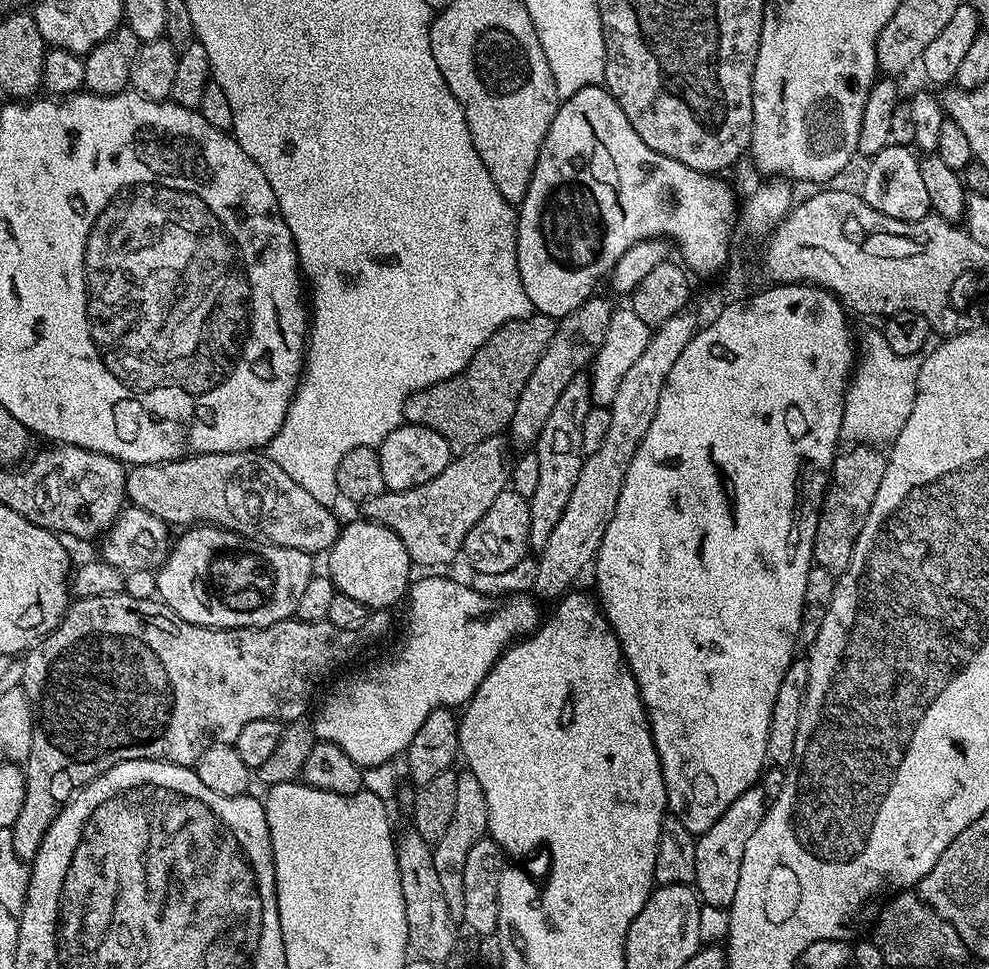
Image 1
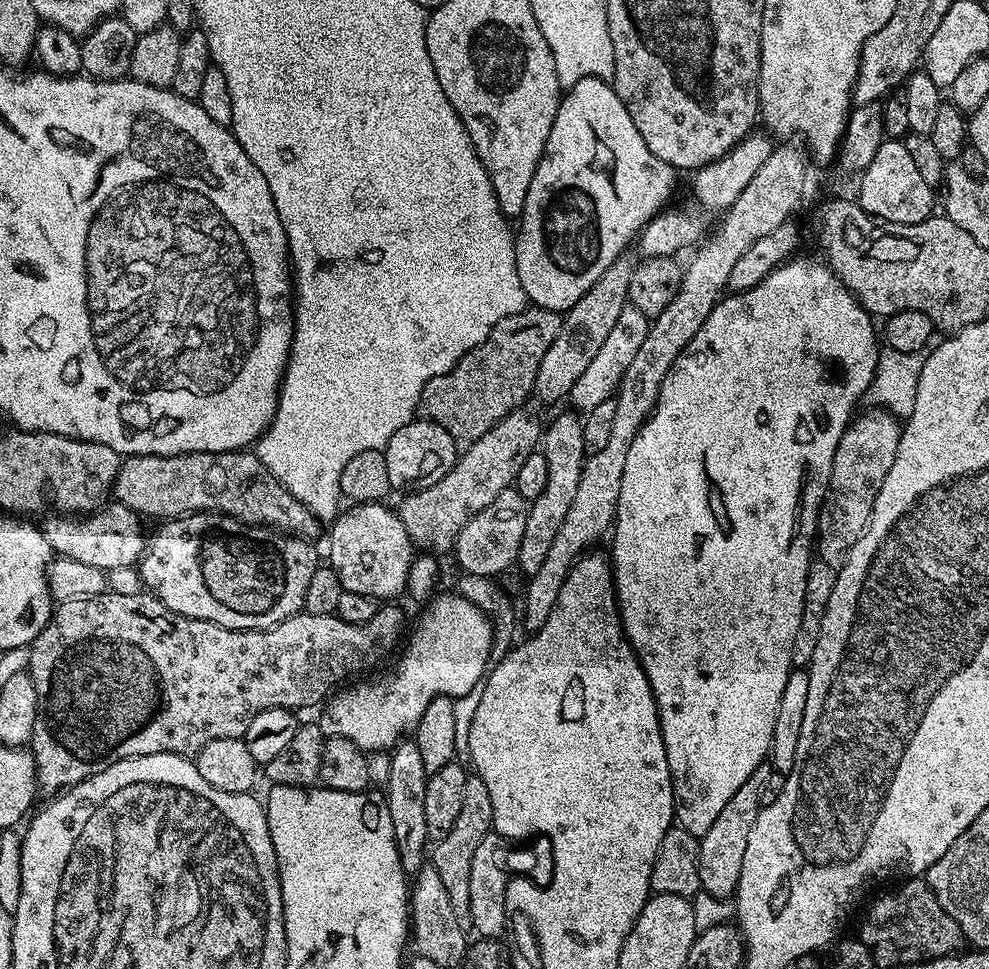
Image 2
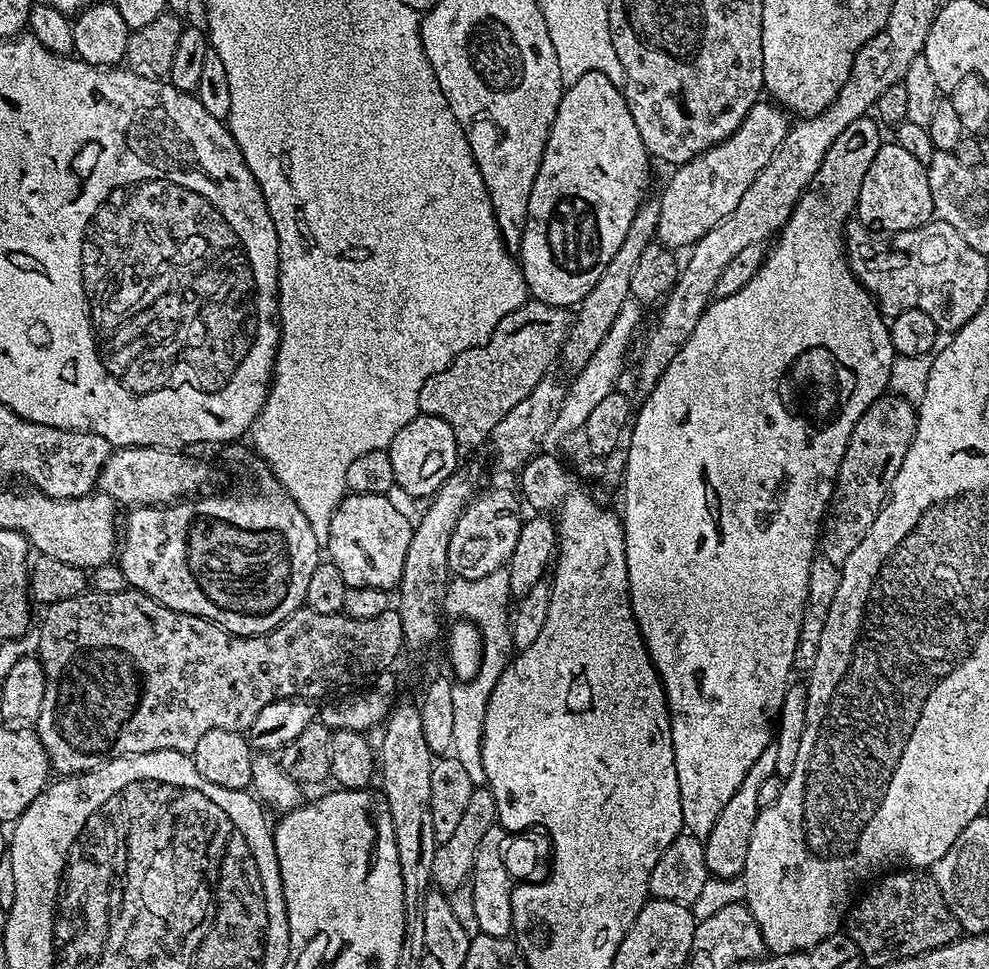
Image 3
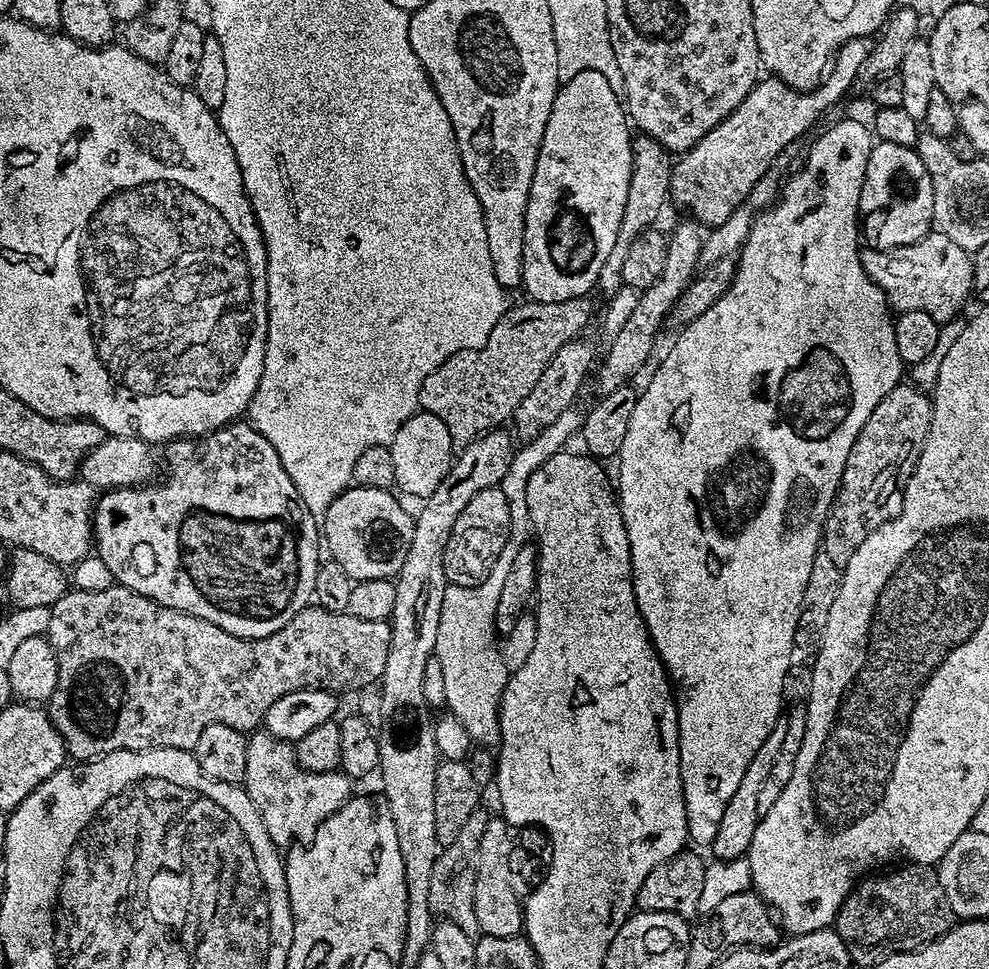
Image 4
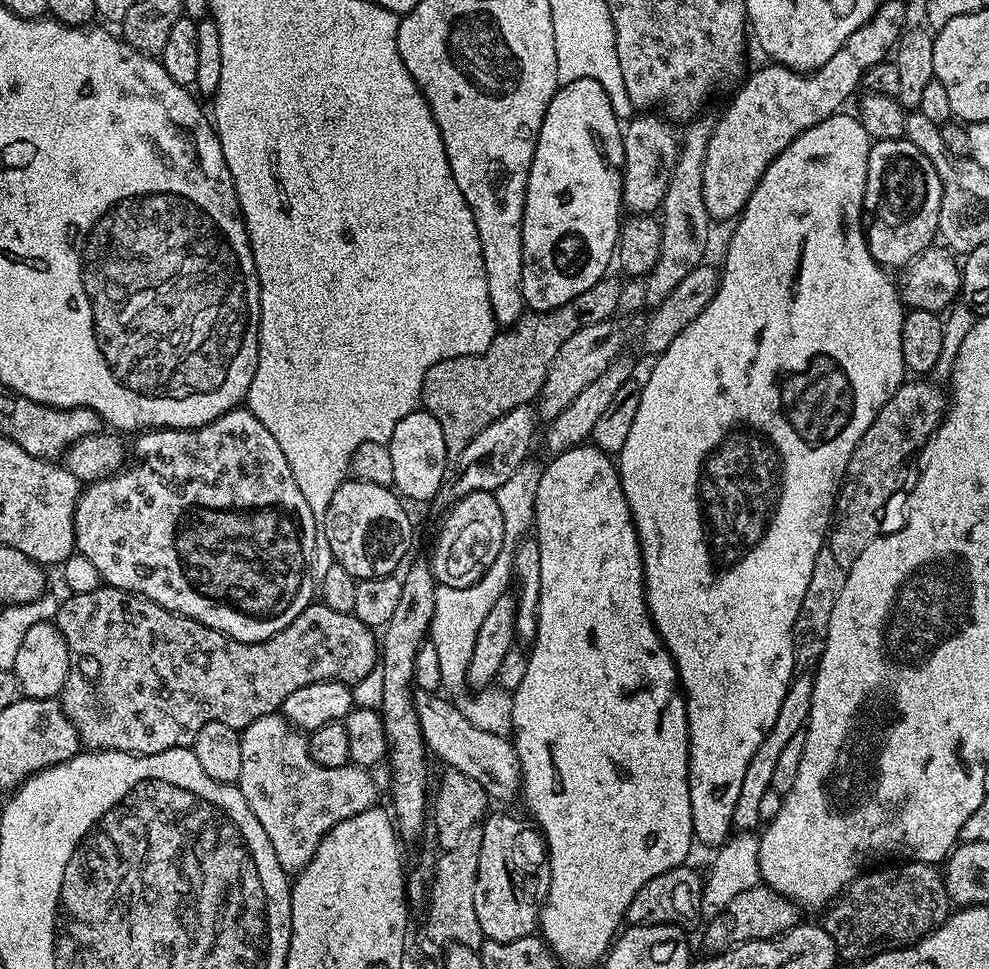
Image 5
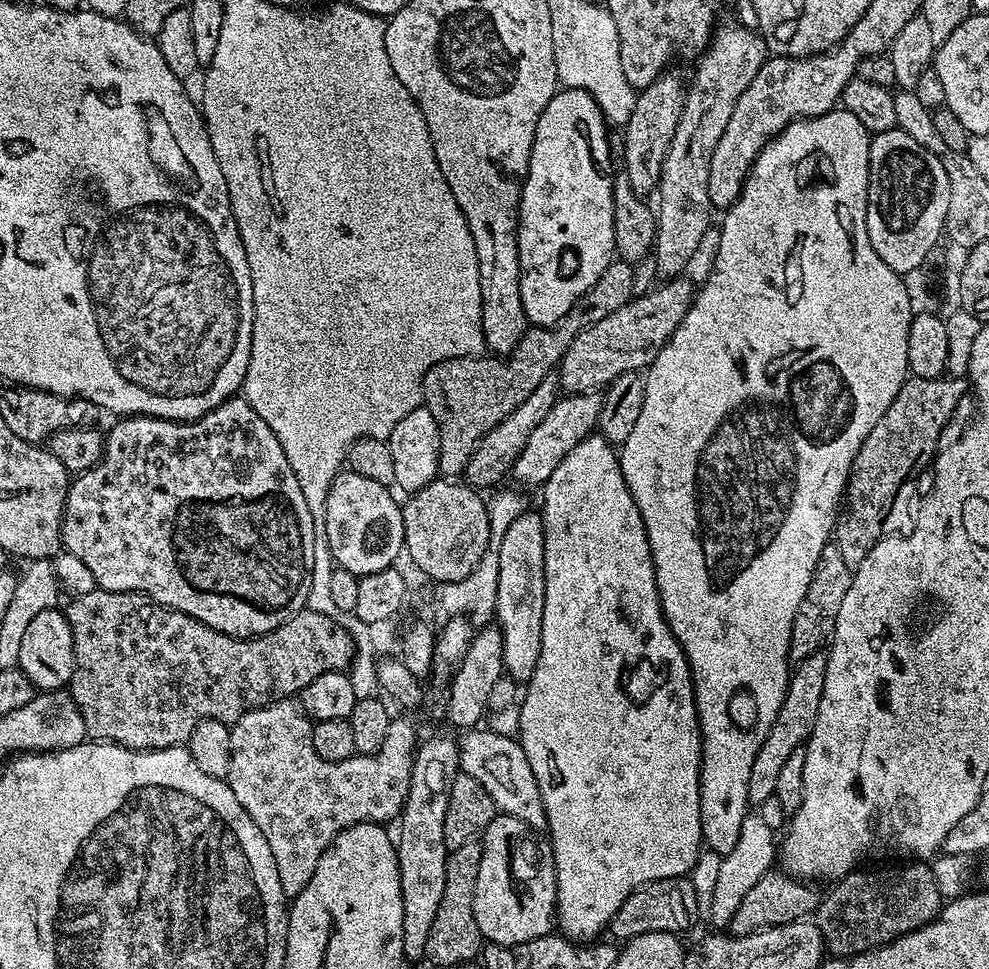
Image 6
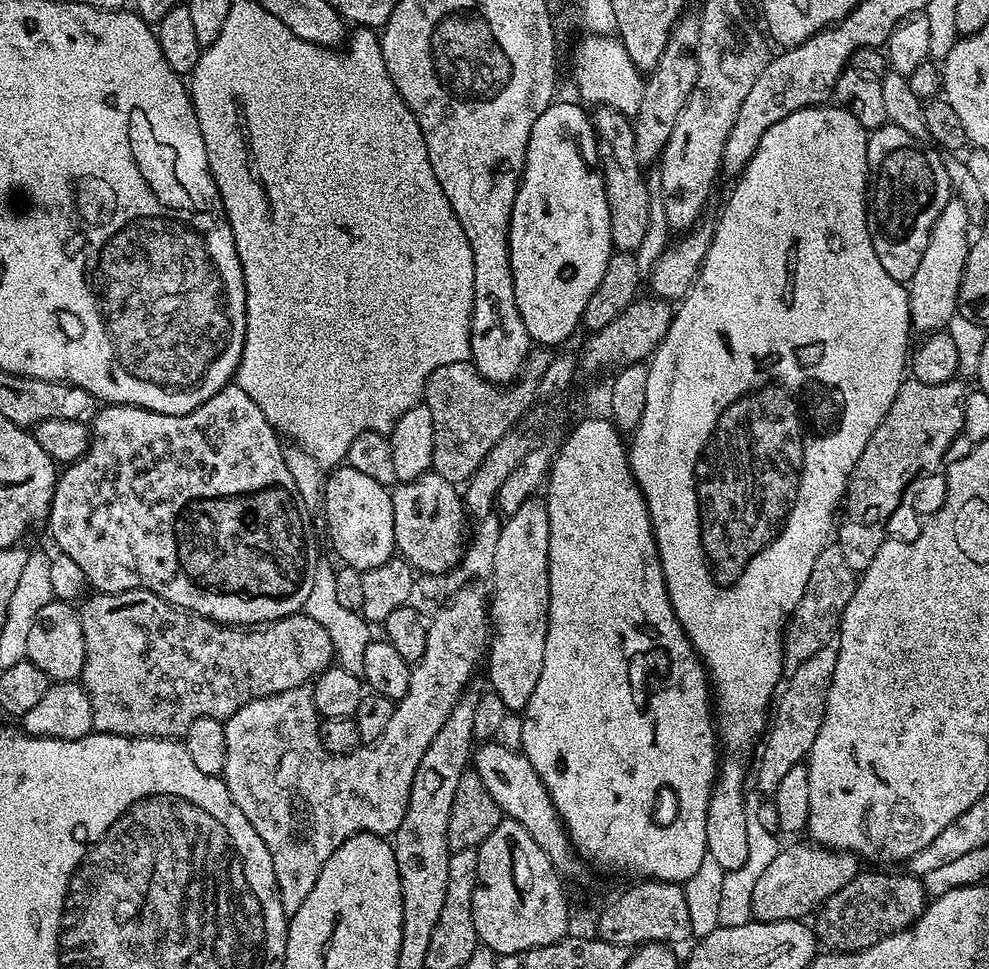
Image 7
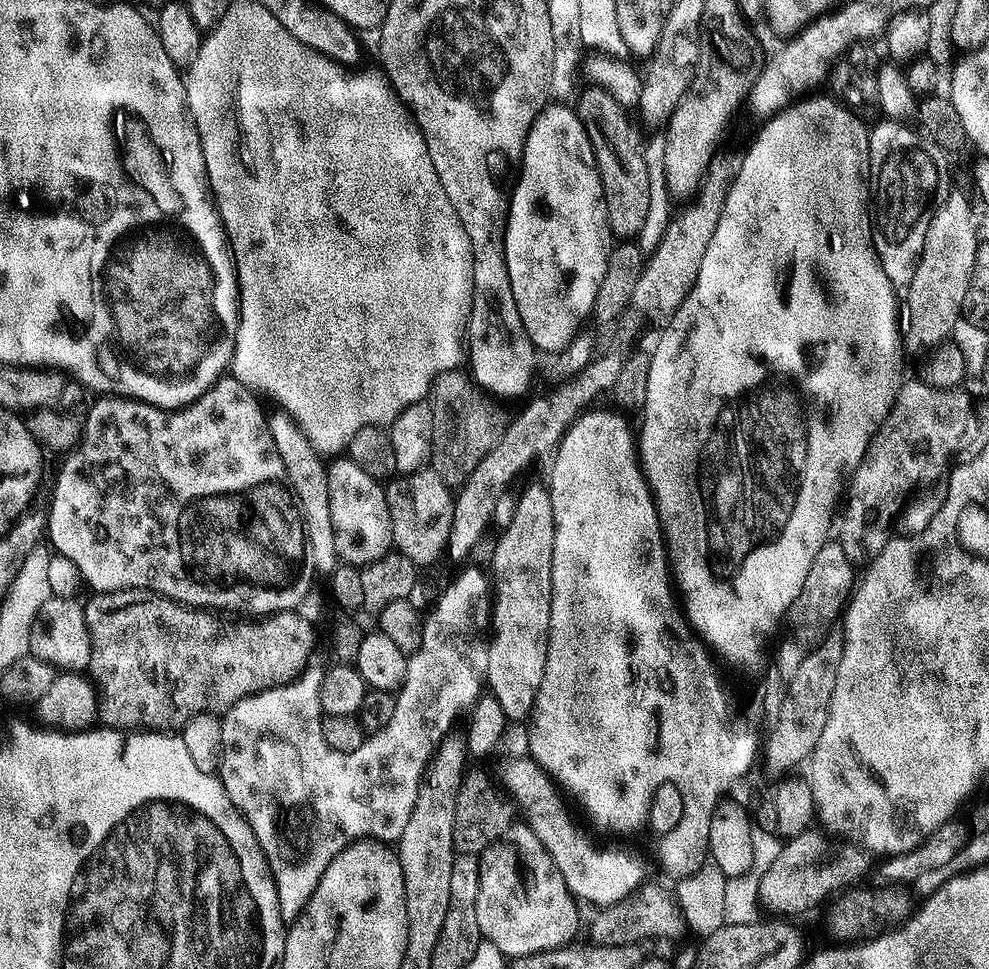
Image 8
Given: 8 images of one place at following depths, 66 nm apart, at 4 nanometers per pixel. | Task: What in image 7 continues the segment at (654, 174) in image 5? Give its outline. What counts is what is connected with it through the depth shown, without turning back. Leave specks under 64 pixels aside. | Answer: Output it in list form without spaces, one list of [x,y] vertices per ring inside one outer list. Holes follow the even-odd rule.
[[[670,40],[660,55],[658,63],[645,79],[641,105],[631,119],[634,132],[635,158],[642,166],[652,165],[664,152],[674,123],[678,120],[682,106],[689,97],[690,90],[697,82],[697,58],[695,49],[688,43]]]

